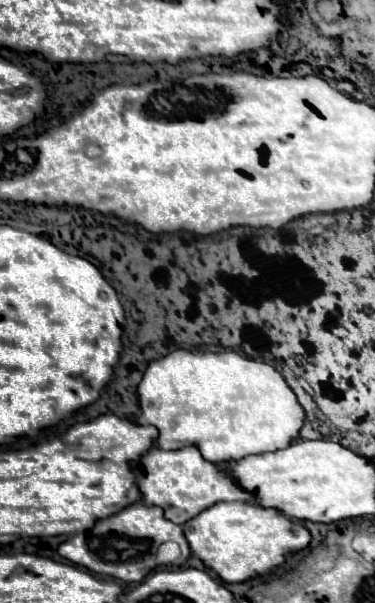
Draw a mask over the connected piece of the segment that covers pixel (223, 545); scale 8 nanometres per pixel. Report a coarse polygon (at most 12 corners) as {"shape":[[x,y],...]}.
{"shape":[[217,502],[185,522],[225,584],[267,574],[311,540],[279,510]]}

